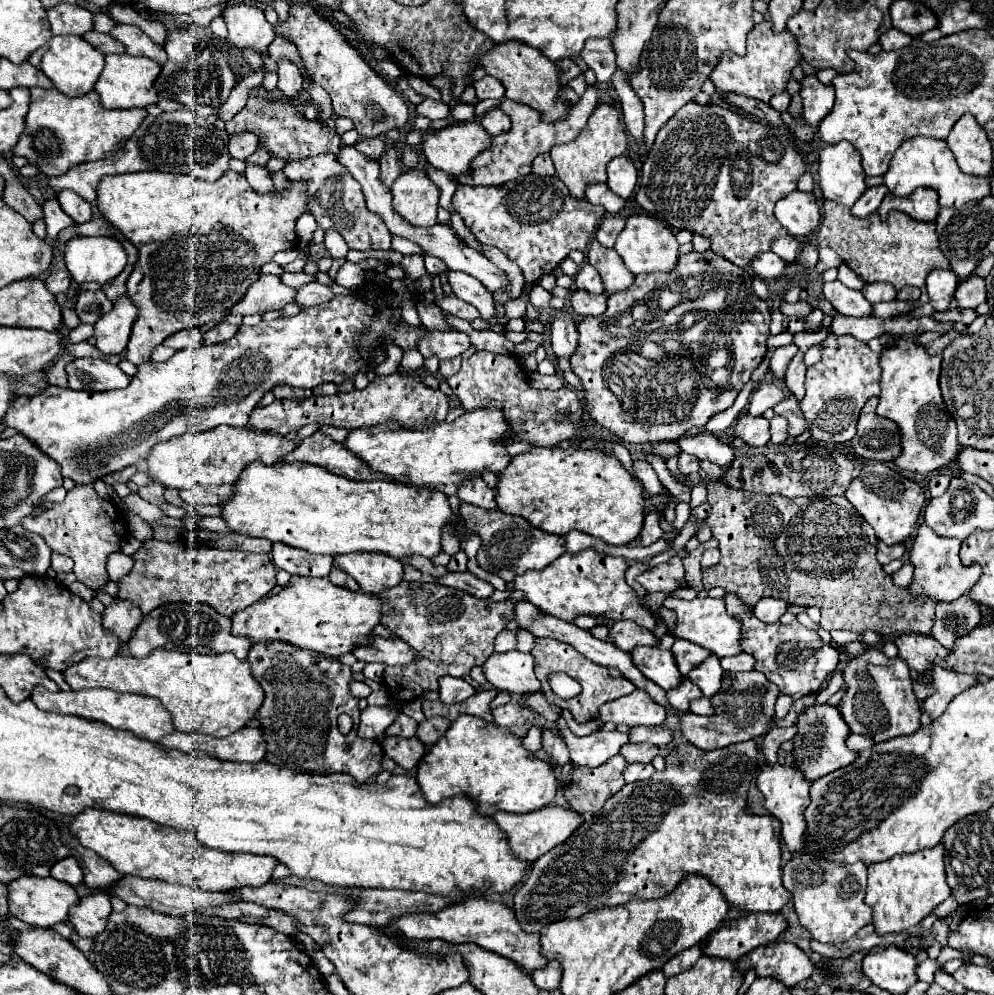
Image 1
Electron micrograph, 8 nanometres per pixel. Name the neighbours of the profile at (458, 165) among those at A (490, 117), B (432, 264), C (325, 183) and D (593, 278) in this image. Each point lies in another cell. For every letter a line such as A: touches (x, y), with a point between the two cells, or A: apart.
A: touches (484, 128)
B: apart
C: apart
D: apart

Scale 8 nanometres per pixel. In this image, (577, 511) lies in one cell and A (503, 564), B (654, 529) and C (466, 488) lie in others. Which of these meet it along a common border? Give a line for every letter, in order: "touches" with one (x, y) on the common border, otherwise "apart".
A: touches (529, 522)
B: touches (642, 524)
C: touches (494, 498)

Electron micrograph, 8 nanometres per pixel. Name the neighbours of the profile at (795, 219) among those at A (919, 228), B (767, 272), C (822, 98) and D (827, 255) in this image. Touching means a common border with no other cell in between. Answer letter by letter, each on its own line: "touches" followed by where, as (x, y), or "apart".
A: touches (821, 218)
B: apart
C: apart
D: apart

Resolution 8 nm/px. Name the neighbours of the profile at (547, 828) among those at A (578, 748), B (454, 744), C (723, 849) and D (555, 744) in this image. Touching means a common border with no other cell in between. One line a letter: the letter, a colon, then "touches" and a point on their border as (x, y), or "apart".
A: apart
B: touches (520, 813)
C: touches (558, 844)
D: apart

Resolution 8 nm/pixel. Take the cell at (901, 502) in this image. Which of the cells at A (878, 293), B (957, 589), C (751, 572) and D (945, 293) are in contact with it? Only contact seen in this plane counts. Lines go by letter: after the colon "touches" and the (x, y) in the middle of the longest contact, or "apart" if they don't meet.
A: apart
B: touches (916, 531)
C: touches (862, 517)
D: apart

